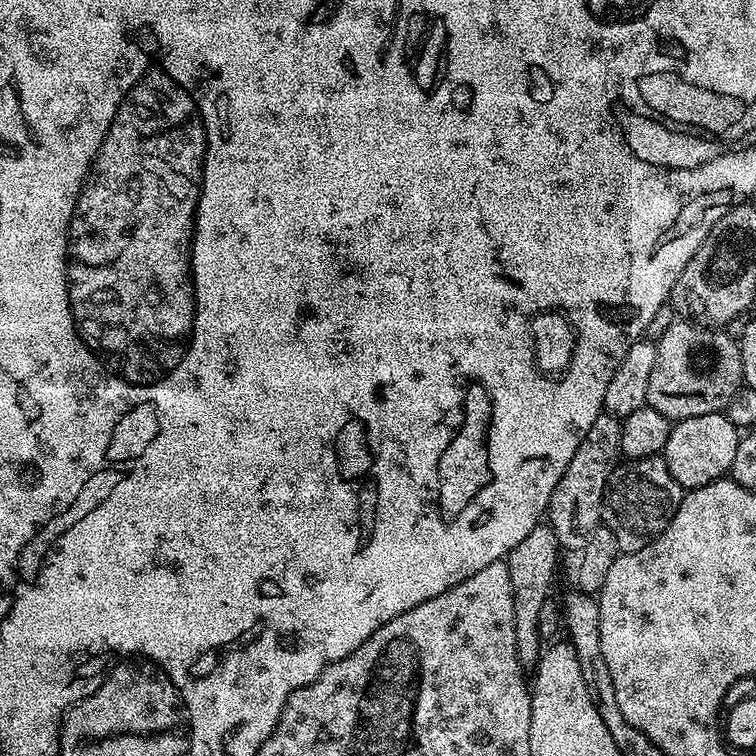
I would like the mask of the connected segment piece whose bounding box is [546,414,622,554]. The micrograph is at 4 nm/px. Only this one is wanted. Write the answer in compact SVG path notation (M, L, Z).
M601 414L594 418L594 426L586 430L586 438L574 450L566 474L554 486L554 494L548 503L546 524L552 528L559 547L569 548L572 554L579 553L586 546L586 538L601 527L600 511L604 505L604 491L617 464L621 463L620 443L622 442L622 420L616 416Z

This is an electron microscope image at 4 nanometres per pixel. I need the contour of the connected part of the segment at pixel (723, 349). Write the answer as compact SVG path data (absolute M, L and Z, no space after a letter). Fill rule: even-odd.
M680 318L677 319L675 324L670 326L670 330L666 330L666 334L662 334L660 340L655 341L654 345L656 348L656 353L654 354L654 368L650 373L649 386L646 389L647 407L658 410L658 414L662 414L667 420L675 422L677 420L685 420L686 418L698 418L702 414L714 414L715 412L723 413L725 409L727 409L730 398L734 398L734 394L744 383L744 375L742 374L742 354L740 353L739 343L728 338L725 332L719 327L705 326Z

